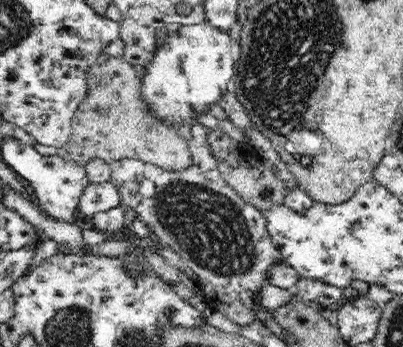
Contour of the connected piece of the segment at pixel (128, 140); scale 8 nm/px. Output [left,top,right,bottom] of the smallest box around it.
[58,53,195,172]

